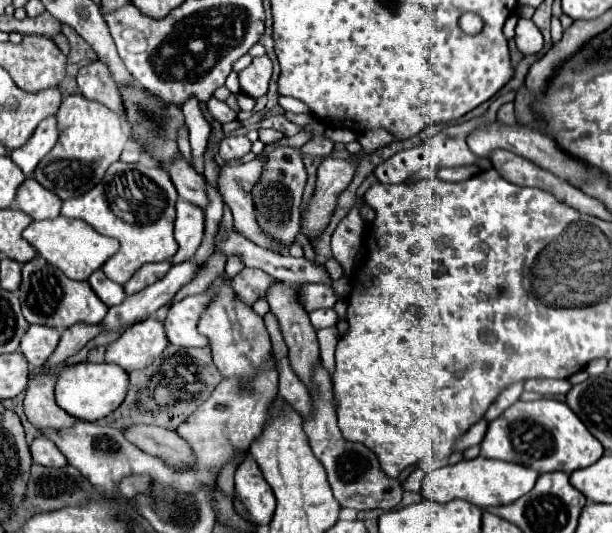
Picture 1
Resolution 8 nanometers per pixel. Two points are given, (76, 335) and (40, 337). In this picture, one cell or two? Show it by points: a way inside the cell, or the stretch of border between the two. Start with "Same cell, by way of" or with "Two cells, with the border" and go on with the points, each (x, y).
Two cells, with the border (42, 371), (42, 367), (45, 365), (45, 362), (53, 355), (53, 352), (57, 349), (57, 346), (59, 345), (61, 339), (61, 332)

